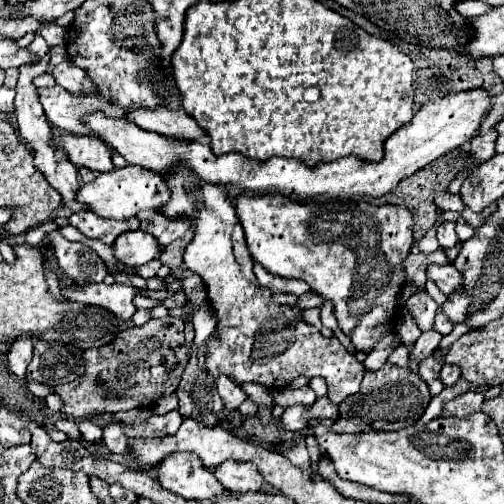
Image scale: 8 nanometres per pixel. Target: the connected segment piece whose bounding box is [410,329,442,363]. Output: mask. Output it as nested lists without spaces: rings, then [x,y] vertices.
[[[426,331],[426,333],[422,333],[420,335],[420,339],[416,341],[416,345],[414,345],[414,351],[410,353],[410,357],[414,359],[416,357],[416,363],[420,363],[420,361],[424,361],[428,355],[432,355],[436,349],[438,349],[438,343],[440,343],[440,339],[442,339],[442,335],[438,333],[438,331]]]

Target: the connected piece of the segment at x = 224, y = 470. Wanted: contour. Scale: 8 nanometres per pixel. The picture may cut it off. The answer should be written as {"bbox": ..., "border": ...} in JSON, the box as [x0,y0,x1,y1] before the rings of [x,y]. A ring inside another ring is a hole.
{"bbox":[214,459,266,493],"border":[[[228,459],[214,469],[214,475],[224,485],[226,491],[234,491],[234,493],[260,491],[262,485],[266,483],[258,467],[250,461]]]}

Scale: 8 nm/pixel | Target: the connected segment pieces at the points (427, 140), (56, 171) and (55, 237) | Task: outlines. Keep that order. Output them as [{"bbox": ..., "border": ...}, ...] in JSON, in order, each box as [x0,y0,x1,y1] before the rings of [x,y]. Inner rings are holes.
[{"bbox":[82,89,494,197],"border":[[[482,89],[462,91],[462,93],[450,93],[440,99],[432,99],[420,105],[420,109],[414,113],[414,119],[400,127],[384,145],[386,153],[380,163],[364,163],[356,157],[344,157],[340,161],[322,163],[320,167],[306,167],[298,159],[284,159],[284,157],[272,157],[264,163],[246,159],[240,153],[228,153],[228,155],[214,155],[208,145],[196,143],[196,141],[172,141],[164,135],[150,133],[140,129],[136,123],[126,119],[114,119],[106,117],[100,111],[86,113],[82,121],[100,137],[110,149],[118,151],[128,165],[140,165],[144,169],[152,169],[156,173],[164,173],[170,167],[178,163],[190,165],[202,179],[216,185],[236,185],[240,189],[252,191],[252,193],[282,193],[282,195],[296,195],[300,197],[314,197],[314,195],[328,195],[328,197],[340,197],[340,195],[368,195],[368,197],[382,197],[388,191],[392,191],[404,177],[414,175],[418,169],[426,167],[440,155],[446,155],[460,145],[468,143],[474,137],[474,131],[478,129],[484,115],[490,111],[494,103],[494,97]]]},{"bbox":[16,35,88,211],"border":[[[36,35],[36,39],[32,41],[32,45],[28,47],[30,51],[36,51],[36,55],[40,55],[40,63],[36,63],[36,67],[20,67],[20,79],[18,79],[18,85],[16,85],[16,119],[18,119],[18,133],[20,137],[24,139],[26,145],[32,147],[34,151],[34,165],[42,171],[42,175],[46,177],[46,181],[56,189],[60,191],[62,195],[62,201],[66,207],[70,207],[72,211],[78,211],[78,209],[88,209],[84,207],[82,203],[78,203],[74,197],[76,197],[76,191],[78,191],[78,169],[74,163],[70,163],[68,155],[64,149],[56,147],[56,141],[54,141],[54,135],[52,135],[52,127],[36,99],[36,87],[32,85],[32,81],[46,71],[48,67],[48,53],[50,53],[50,47],[46,45],[46,41]]]},{"bbox":[46,231,108,285],"border":[[[52,231],[46,239],[54,243],[58,265],[64,267],[64,271],[72,277],[84,275],[84,279],[76,279],[78,285],[86,283],[102,283],[108,275],[108,269],[104,261],[86,245],[86,243],[72,243],[64,239],[58,231]]]}]

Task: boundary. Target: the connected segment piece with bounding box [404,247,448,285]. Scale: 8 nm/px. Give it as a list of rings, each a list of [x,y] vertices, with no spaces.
[[[440,247],[438,251],[430,253],[430,255],[424,255],[420,251],[414,251],[408,255],[408,259],[404,261],[404,269],[406,269],[406,279],[408,281],[414,281],[416,285],[424,285],[424,271],[428,265],[432,263],[438,263],[438,265],[444,265],[448,263],[446,261],[446,255],[444,255],[444,249]]]

